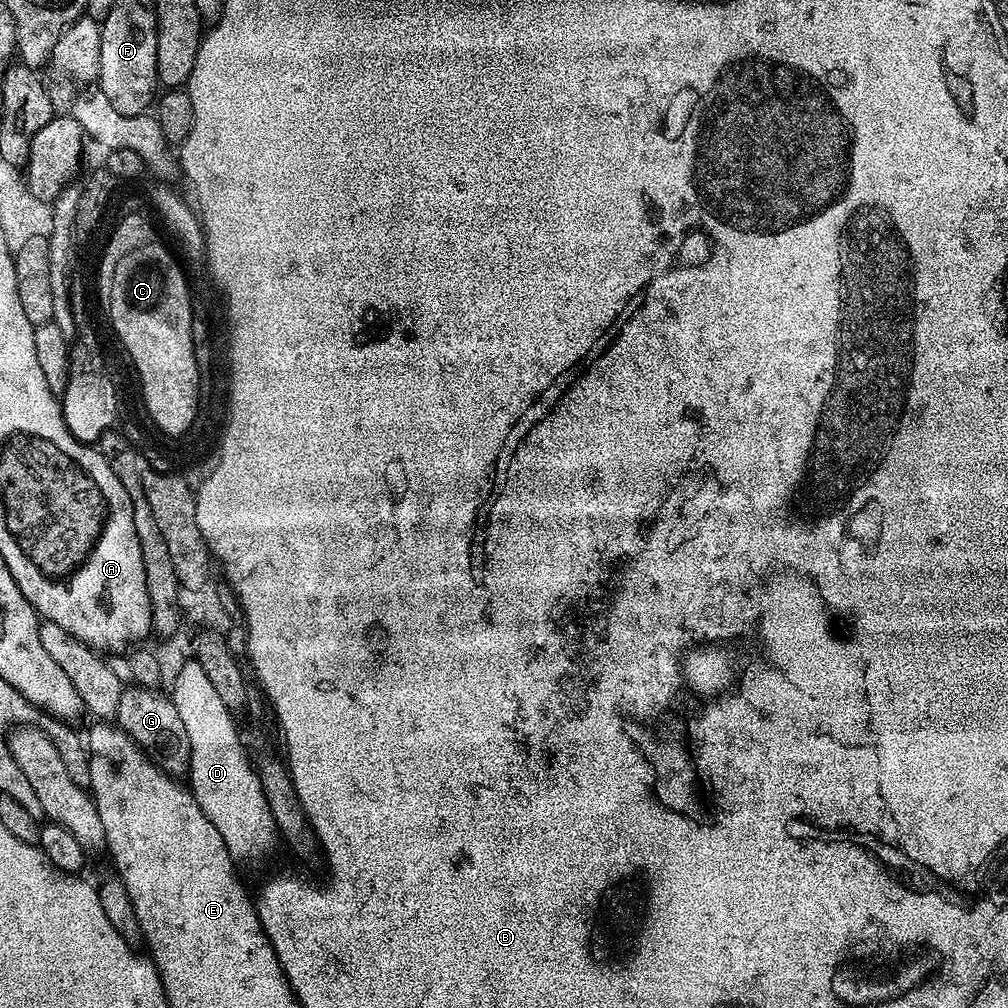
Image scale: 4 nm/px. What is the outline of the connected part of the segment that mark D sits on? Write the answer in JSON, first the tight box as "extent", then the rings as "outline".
{"extent":[170,658,277,862],"outline":[[[195,658],[187,659],[184,662],[178,676],[171,684],[170,697],[180,715],[190,744],[188,786],[192,789],[195,801],[198,802],[198,806],[201,807],[206,818],[214,823],[218,834],[222,835],[233,861],[241,862],[240,860],[254,860],[260,857],[264,850],[270,849],[273,842],[277,841],[275,822],[247,747],[233,722],[235,719],[225,703],[222,702],[222,698],[215,692],[210,678],[207,677]]]}

